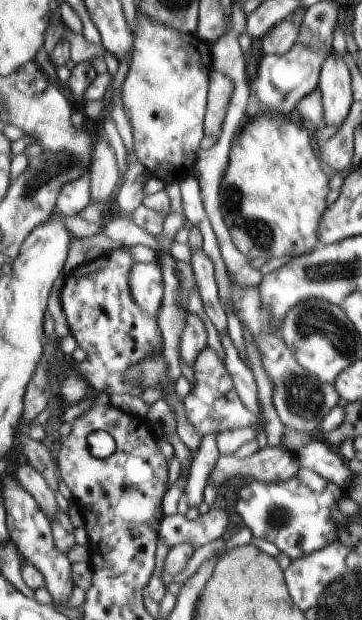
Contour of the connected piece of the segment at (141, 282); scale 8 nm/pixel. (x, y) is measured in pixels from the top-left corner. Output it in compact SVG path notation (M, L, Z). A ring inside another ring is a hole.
M135 262L130 272L130 288L144 312L157 317L163 306L165 284L160 263Z

